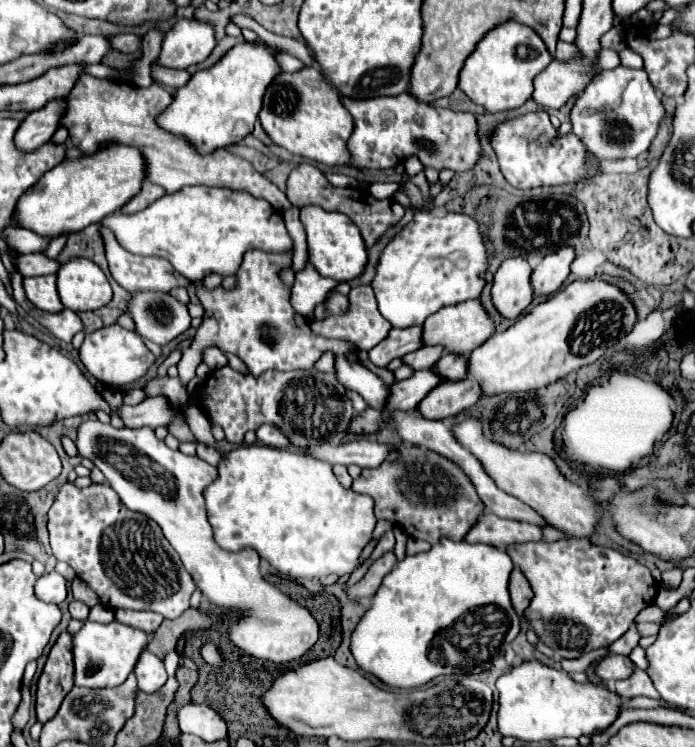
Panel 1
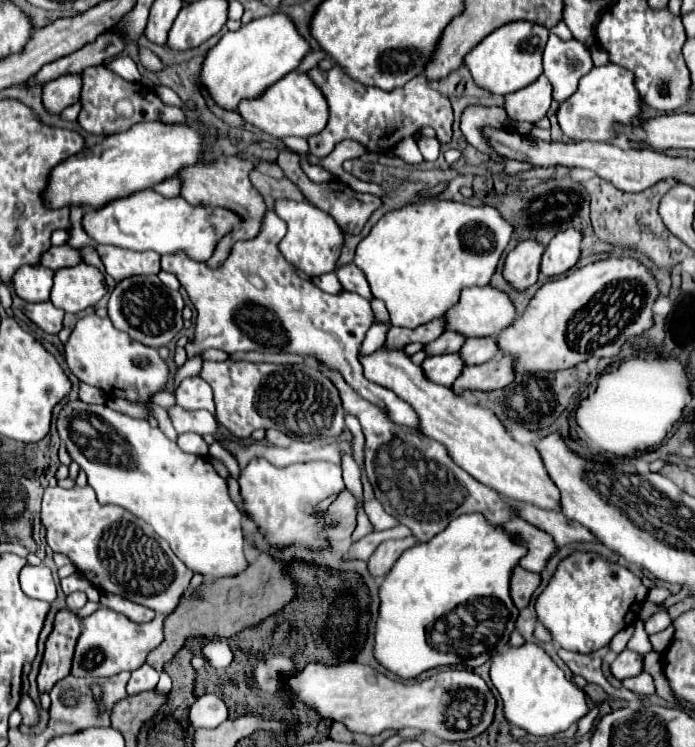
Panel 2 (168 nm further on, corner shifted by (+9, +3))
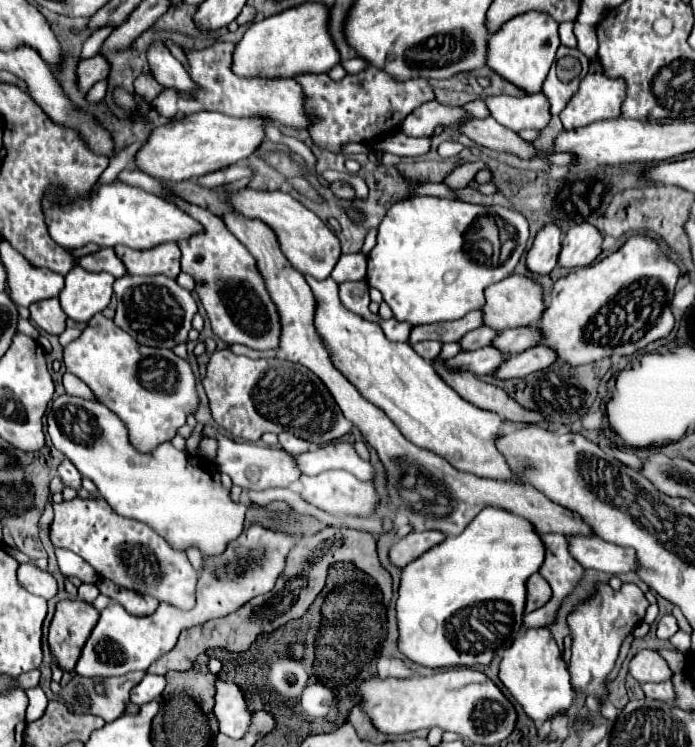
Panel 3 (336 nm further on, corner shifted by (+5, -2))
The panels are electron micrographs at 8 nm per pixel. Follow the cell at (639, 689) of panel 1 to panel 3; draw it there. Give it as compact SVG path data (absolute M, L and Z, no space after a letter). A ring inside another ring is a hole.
M671 680L659 682L659 684L647 682L647 684L643 684L641 688L643 688L645 696L649 696L649 698L653 698L653 700L663 700L663 702L667 702L667 700L673 698L673 684L671 684Z

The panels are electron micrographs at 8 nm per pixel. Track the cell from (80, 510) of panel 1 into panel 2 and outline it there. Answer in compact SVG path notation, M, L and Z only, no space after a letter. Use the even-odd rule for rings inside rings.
M75 485L73 489L47 487L41 521L47 545L57 553L65 553L75 563L77 571L97 589L117 593L165 615L173 613L179 599L189 589L193 571L175 557L167 541L129 511L115 505L99 505L89 485Z

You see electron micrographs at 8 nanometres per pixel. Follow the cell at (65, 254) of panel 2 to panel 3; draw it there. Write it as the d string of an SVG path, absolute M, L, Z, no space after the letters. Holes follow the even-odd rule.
M101 248L93 254L77 258L77 266L85 268L89 272L109 272L115 278L121 278L125 274L125 266L123 266L123 262L119 262L113 248Z

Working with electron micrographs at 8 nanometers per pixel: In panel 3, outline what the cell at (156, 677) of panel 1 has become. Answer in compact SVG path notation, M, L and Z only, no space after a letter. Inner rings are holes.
M145 674L143 680L135 686L135 690L131 690L131 702L133 704L145 704L151 702L153 698L161 696L161 692L165 690L165 676L157 676L157 674Z

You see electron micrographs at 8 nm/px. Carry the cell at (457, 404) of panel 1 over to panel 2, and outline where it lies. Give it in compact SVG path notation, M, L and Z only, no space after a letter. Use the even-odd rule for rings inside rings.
M499 355L483 365L469 365L453 383L455 393L503 389L515 379L515 359Z

